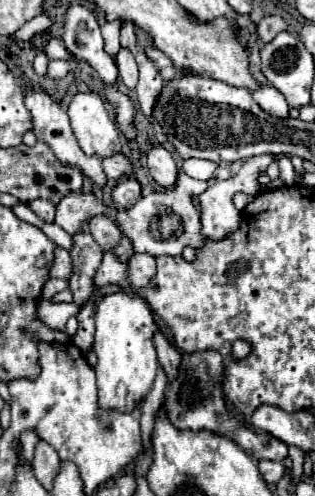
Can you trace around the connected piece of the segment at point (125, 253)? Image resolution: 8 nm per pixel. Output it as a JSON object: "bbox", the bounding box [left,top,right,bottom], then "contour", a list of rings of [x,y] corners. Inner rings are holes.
{"bbox":[111,233,135,263],"contour":[[[121,233],[121,241],[111,249],[111,253],[113,253],[121,263],[127,263],[127,261],[135,255],[135,251],[133,251],[133,247],[131,247],[131,241],[129,241],[127,235],[123,235],[123,233]]]}

